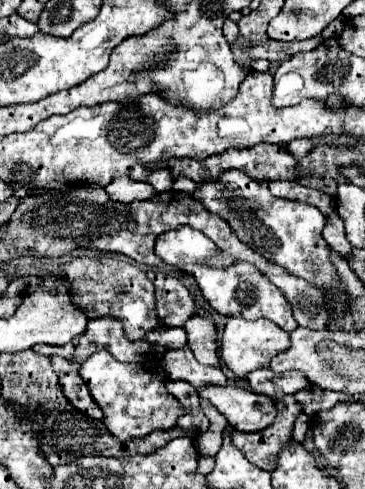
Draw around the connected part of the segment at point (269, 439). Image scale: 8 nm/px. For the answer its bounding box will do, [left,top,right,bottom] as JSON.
[232,396,302,472]

